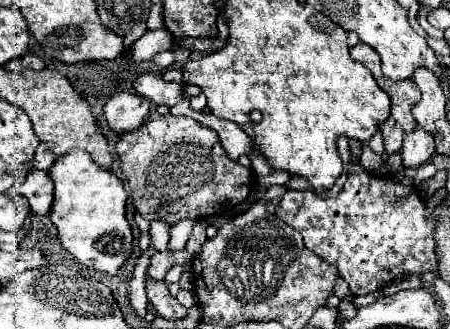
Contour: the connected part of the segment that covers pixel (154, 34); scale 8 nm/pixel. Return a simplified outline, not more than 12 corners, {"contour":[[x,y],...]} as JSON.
{"contour":[[149,30],[133,44],[129,62],[147,62],[175,48],[167,30]]}

